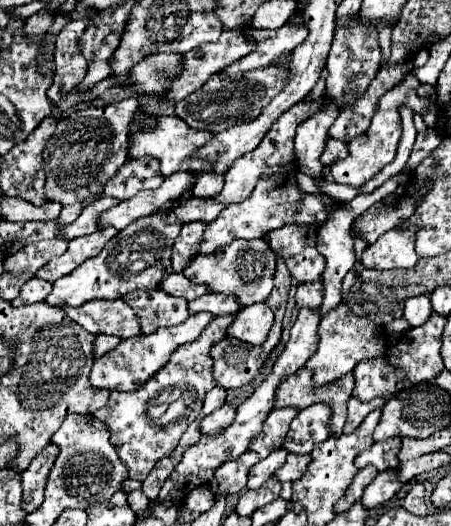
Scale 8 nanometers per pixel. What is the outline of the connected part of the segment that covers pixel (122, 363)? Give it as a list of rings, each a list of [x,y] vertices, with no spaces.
[[[195,314],[189,316],[181,326],[173,326],[173,328],[165,328],[165,330],[157,330],[157,334],[149,334],[149,336],[137,336],[137,338],[127,338],[121,340],[121,344],[111,350],[109,354],[105,354],[103,358],[95,360],[93,370],[91,370],[91,384],[96,388],[109,389],[110,391],[126,391],[137,390],[139,384],[143,384],[145,380],[149,380],[157,370],[161,370],[169,356],[173,354],[173,350],[181,344],[193,342],[195,338],[199,338],[201,330],[213,320],[215,316],[211,314]]]

